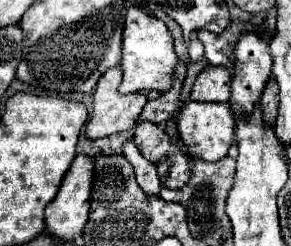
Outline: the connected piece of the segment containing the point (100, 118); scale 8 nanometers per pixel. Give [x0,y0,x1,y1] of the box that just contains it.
[85,65,147,139]

